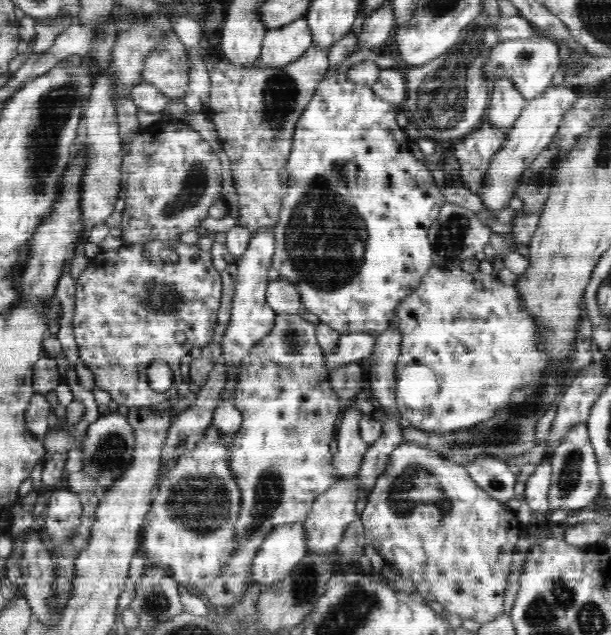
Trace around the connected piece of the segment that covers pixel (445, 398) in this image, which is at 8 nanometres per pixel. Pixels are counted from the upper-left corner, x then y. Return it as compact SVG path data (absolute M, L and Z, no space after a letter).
M432 264L427 272L423 274L422 280L406 297L398 302L394 308L394 313L389 321L389 328L395 328L400 334L400 354L395 363L396 392L395 401L397 409L402 417L411 422L411 426L418 429L425 429L425 432L448 433L455 429L471 428L470 424L478 424L479 421L486 420L493 415L496 409L503 408L509 401L511 393L516 388L525 385L532 379L537 379L544 367L547 367L547 360L537 344L537 334L535 334L535 324L523 310L522 302L519 302L518 294L511 285L504 285L502 281L492 274L484 274L481 271L468 273L464 266L452 265L450 268L440 268Z

